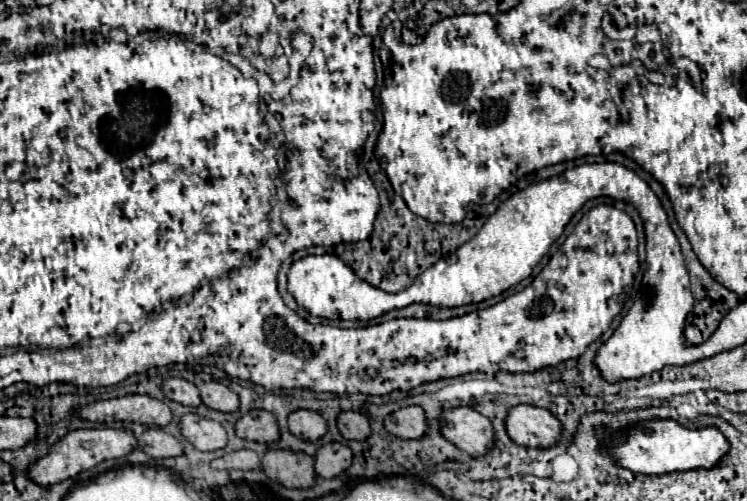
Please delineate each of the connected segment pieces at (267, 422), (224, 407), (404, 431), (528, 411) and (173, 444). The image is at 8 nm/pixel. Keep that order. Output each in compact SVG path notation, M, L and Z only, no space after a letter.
M252 410L246 416L242 416L236 424L236 434L244 440L264 442L264 444L280 440L278 422L266 410Z
M214 380L204 384L204 388L200 390L200 396L208 408L214 408L220 412L236 412L240 408L238 394L232 392L230 388L226 388L224 384L214 382Z
M408 406L402 410L392 412L386 422L386 430L402 440L418 440L428 432L428 422L424 410L420 406Z
M514 406L506 418L508 436L528 448L550 448L560 440L562 424L546 408Z
M162 428L146 430L138 438L138 442L140 442L140 448L152 458L172 458L172 456L176 458L176 456L184 454L182 444L174 436L166 434Z

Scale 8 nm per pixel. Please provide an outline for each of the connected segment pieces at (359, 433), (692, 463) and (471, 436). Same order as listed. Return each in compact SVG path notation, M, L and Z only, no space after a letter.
M342 412L338 416L338 430L346 440L366 440L370 436L368 418L358 412Z
M654 420L644 422L630 432L618 434L612 442L612 456L614 460L638 474L648 476L662 476L670 472L684 472L684 470L710 470L718 466L718 462L728 454L730 444L728 438L714 426L700 428L700 430L688 430L682 428L674 420Z
M468 406L442 412L442 434L454 446L470 456L484 456L494 444L494 428L490 418Z

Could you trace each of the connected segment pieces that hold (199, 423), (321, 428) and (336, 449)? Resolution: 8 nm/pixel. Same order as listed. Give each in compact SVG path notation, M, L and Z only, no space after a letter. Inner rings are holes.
M186 414L180 422L182 436L194 444L194 448L208 452L208 450L220 450L226 446L228 436L220 422L202 418L198 414Z
M310 410L292 412L288 418L288 424L290 424L290 432L296 438L302 438L308 442L320 440L328 430L326 420L318 412L310 412Z
M332 442L318 450L316 454L316 472L322 478L334 478L348 470L352 464L352 450L344 444Z

